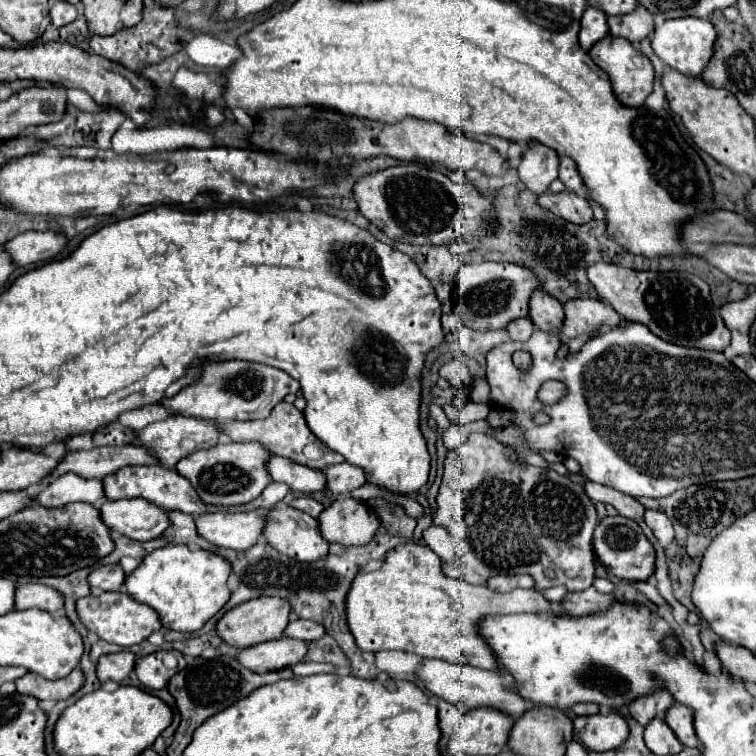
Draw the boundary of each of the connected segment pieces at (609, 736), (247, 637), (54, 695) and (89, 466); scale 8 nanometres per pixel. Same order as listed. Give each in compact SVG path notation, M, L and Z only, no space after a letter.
M617 712L609 716L577 716L573 720L573 730L585 748L593 752L607 752L619 748L629 734L627 722Z
M255 598L255 600L247 600L231 610L227 610L219 622L215 624L215 632L221 640L225 640L227 644L231 644L233 648L249 648L267 640L277 640L281 638L285 626L289 624L289 614L291 614L291 606L289 602L281 600L281 598Z
M75 668L67 678L59 680L45 680L29 672L23 678L15 680L15 686L19 694L27 694L37 700L67 700L83 686L83 672Z
M107 446L107 448L91 448L91 450L71 450L63 456L51 476L61 476L65 472L75 472L83 478L103 480L109 474L115 474L123 466L139 466L139 464L157 464L155 458L141 446Z

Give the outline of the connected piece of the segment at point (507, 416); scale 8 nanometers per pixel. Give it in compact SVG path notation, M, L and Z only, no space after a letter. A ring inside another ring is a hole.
M492 408L487 420L491 427L507 427L512 423L512 414L509 410Z

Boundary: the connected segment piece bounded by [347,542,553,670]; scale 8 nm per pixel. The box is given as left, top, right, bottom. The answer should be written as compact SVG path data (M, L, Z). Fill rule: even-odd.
M415 542L399 544L395 550L387 552L379 570L359 572L351 590L347 592L347 626L365 652L379 650L403 650L423 658L439 658L457 664L469 664L477 668L497 668L497 660L487 644L477 634L477 622L483 616L491 614L515 614L515 612L553 612L553 606L535 590L511 590L511 592L493 592L487 586L473 586L463 580L453 580L441 572L439 556Z

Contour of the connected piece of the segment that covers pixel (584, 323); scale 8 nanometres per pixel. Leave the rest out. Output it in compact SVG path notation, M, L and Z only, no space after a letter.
M573 298L571 302L563 302L563 312L563 338L575 338L601 326L605 332L613 326L619 326L621 322L621 316L599 298Z

